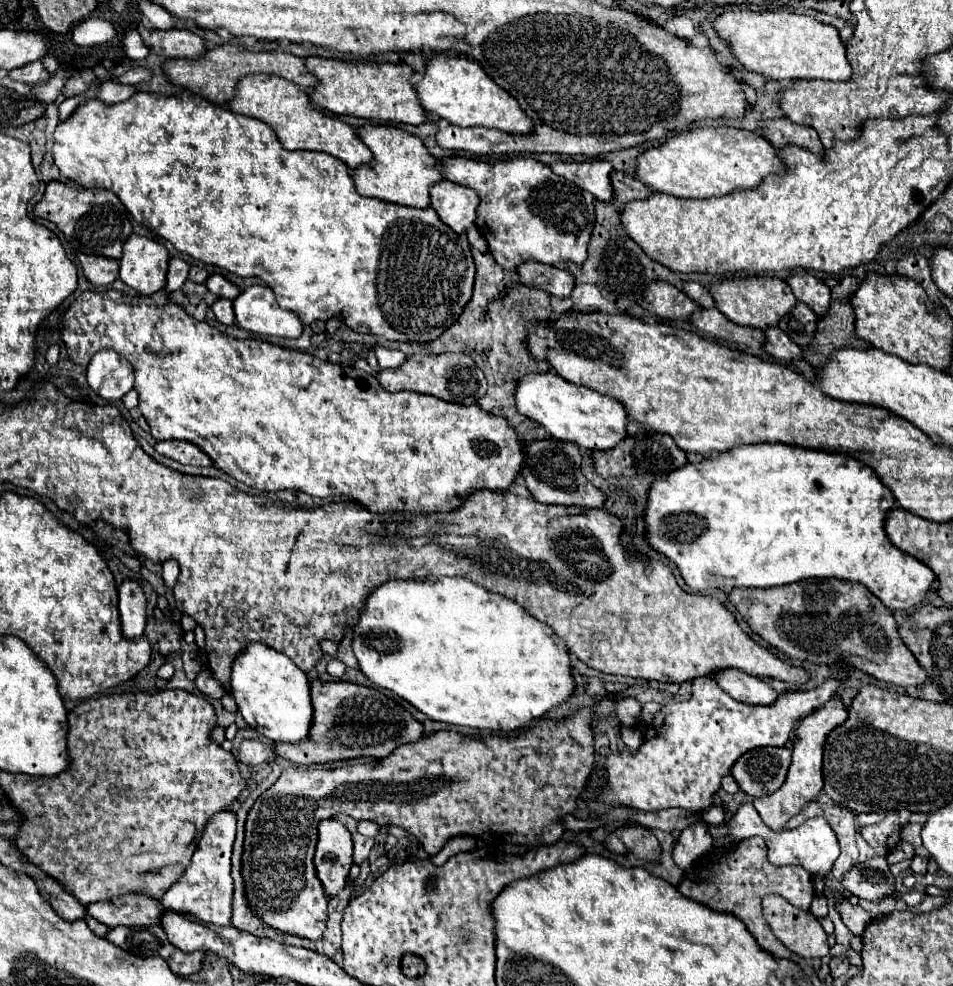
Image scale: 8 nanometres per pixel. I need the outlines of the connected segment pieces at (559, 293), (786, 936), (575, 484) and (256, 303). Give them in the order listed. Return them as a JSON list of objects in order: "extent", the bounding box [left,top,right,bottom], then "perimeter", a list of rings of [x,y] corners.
[{"extent":[516,262,576,298],"perimeter":[[[524,262],[516,268],[516,272],[520,274],[524,284],[542,288],[556,298],[570,298],[574,286],[576,286],[576,280],[572,278],[572,274],[568,270],[538,264],[538,262]]]},{"extent":[762,895,830,958],"perimeter":[[[778,895],[765,896],[762,910],[776,938],[794,954],[804,958],[824,958],[830,954],[826,932],[810,912],[792,908]]]},{"extent":[520,440,604,508],"perimeter":[[[532,440],[524,446],[524,466],[520,476],[526,482],[528,492],[542,504],[564,504],[580,508],[602,508],[604,494],[592,486],[580,472],[582,454],[578,446],[560,440]]]},{"extent":[234,286,304,338],"perimeter":[[[252,286],[234,300],[238,326],[256,334],[298,338],[304,324],[300,318],[276,304],[274,292],[268,286]]]}]

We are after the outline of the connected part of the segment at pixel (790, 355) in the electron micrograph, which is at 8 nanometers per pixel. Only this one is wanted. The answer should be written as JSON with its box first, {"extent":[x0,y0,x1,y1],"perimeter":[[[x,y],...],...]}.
{"extent":[766,328,802,362],"perimeter":[[[780,328],[766,330],[766,352],[782,362],[790,360],[802,360],[802,348],[794,344]]]}

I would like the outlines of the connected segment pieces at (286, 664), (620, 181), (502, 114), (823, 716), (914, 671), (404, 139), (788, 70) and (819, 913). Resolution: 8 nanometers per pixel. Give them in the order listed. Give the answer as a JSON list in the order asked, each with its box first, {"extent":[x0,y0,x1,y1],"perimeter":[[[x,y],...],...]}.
[{"extent":[230,642,312,742],"perimeter":[[[260,642],[248,644],[232,664],[230,694],[234,696],[246,724],[272,742],[298,742],[308,736],[308,728],[312,724],[308,678],[284,654]]]},{"extent":[612,172,652,204],"perimeter":[[[612,172],[612,186],[614,186],[614,200],[620,204],[632,202],[632,200],[644,200],[652,194],[648,186],[644,186],[636,176],[626,172]]]},{"extent":[416,54,534,134],"perimeter":[[[444,54],[434,56],[428,66],[422,82],[416,86],[416,92],[420,94],[420,102],[428,112],[438,114],[440,118],[448,120],[450,124],[468,128],[468,126],[484,126],[484,128],[496,128],[508,134],[532,134],[534,122],[528,118],[518,102],[502,90],[492,78],[480,68],[478,62],[454,56],[446,58]]]},{"extent":[754,698,848,832],"perimeter":[[[836,698],[828,700],[822,708],[814,710],[812,714],[808,714],[796,728],[794,732],[794,752],[792,752],[792,766],[788,772],[786,782],[772,794],[766,794],[762,798],[754,798],[754,808],[760,814],[762,822],[772,830],[772,832],[780,832],[786,830],[786,822],[800,814],[800,808],[806,806],[808,802],[816,800],[820,790],[822,790],[822,748],[824,748],[824,740],[828,736],[828,732],[836,726],[840,726],[844,720],[848,718],[848,712],[844,708],[844,704]]]},{"extent":[728,578,926,688],"perimeter":[[[812,578],[760,590],[736,588],[730,592],[728,600],[762,640],[788,658],[830,664],[842,656],[844,664],[858,668],[876,680],[904,688],[920,686],[926,680],[926,672],[902,642],[892,612],[862,584],[836,578]]]},{"extent":[352,124,442,208],"perimeter":[[[366,124],[364,128],[358,130],[362,142],[374,152],[374,160],[370,164],[364,164],[352,172],[356,190],[362,196],[370,198],[380,198],[386,202],[394,202],[400,206],[410,206],[410,208],[428,208],[430,206],[430,186],[434,182],[442,182],[442,166],[440,162],[428,152],[424,142],[396,126],[388,124]]]},{"extent":[714,10,852,82],"perimeter":[[[730,10],[718,16],[714,30],[722,40],[730,42],[734,56],[740,64],[752,72],[760,72],[778,82],[798,82],[798,80],[828,80],[828,82],[846,82],[852,78],[852,68],[846,58],[846,44],[840,40],[840,34],[834,26],[822,24],[812,16],[800,16],[792,12],[752,12],[752,10]]]},{"extent":[810,894,828,920],"perimeter":[[[818,894],[818,898],[812,902],[812,910],[810,910],[818,920],[826,918],[828,916],[828,904],[826,904],[826,898],[824,894]]]}]

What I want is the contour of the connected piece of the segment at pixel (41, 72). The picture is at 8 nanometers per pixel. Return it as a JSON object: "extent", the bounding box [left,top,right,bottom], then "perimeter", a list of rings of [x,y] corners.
{"extent":[8,62,50,84],"perimeter":[[[32,62],[28,66],[20,66],[16,70],[10,70],[8,76],[16,82],[24,82],[24,84],[36,84],[36,82],[44,82],[50,78],[50,72],[44,68],[42,62]]]}

